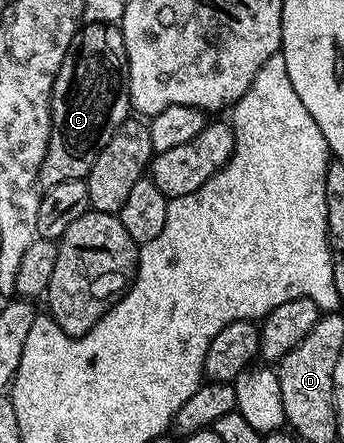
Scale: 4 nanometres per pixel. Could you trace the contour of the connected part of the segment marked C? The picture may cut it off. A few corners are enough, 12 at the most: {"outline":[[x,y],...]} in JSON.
{"outline":[[122,30],[76,31],[51,90],[44,188],[86,179],[129,118]]}

